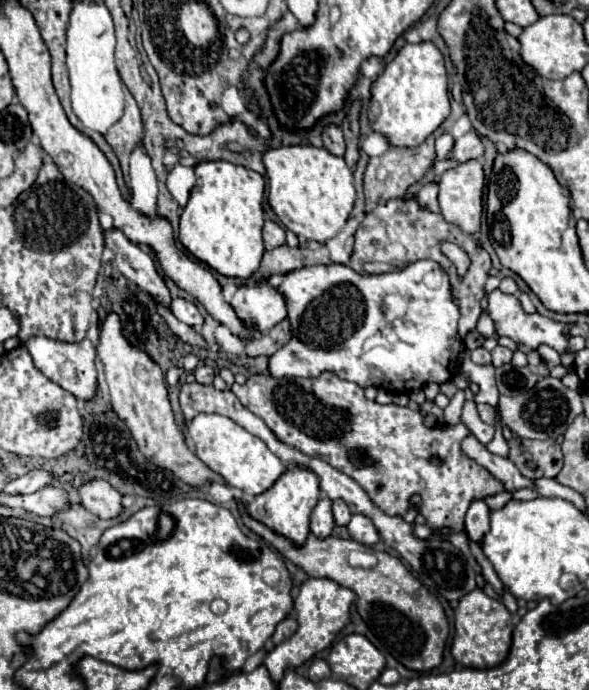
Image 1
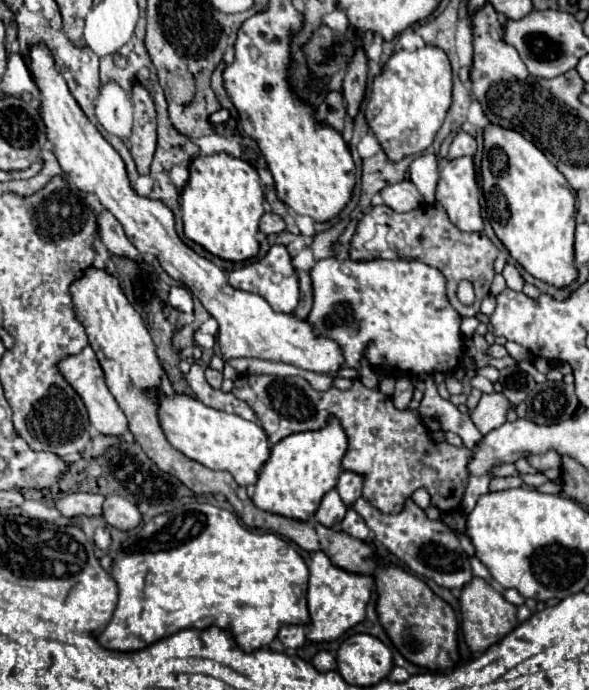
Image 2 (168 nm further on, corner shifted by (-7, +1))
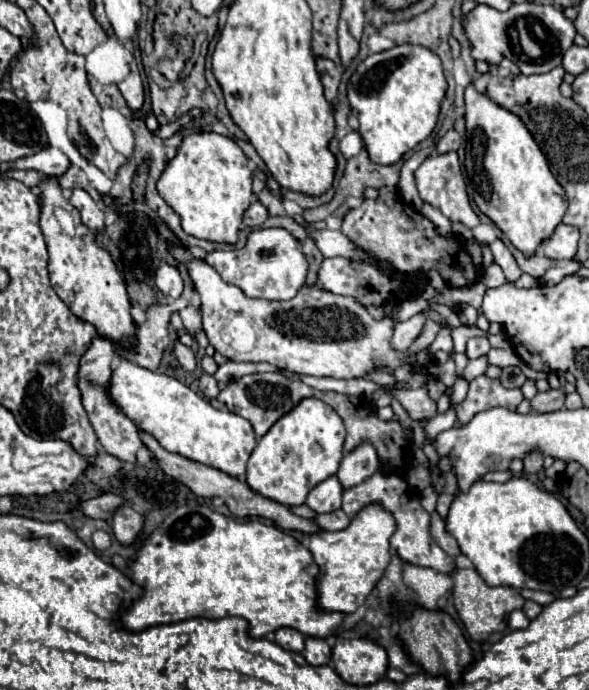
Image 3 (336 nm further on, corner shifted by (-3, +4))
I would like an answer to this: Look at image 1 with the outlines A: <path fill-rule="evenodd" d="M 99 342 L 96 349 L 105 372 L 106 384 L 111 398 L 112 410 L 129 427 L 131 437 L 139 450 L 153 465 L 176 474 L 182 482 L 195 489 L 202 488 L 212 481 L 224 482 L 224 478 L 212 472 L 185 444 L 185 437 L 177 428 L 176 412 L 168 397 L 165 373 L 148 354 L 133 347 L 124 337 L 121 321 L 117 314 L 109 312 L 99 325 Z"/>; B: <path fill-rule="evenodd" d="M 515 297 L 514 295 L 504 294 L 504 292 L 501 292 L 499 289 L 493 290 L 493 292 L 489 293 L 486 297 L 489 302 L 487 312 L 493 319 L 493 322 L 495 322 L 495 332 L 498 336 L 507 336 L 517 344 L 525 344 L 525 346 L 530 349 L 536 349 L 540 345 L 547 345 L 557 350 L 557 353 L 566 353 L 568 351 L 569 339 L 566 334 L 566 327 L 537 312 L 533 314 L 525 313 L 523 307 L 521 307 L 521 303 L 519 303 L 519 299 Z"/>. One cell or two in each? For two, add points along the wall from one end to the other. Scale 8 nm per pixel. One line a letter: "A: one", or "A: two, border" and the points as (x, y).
A: one
B: one

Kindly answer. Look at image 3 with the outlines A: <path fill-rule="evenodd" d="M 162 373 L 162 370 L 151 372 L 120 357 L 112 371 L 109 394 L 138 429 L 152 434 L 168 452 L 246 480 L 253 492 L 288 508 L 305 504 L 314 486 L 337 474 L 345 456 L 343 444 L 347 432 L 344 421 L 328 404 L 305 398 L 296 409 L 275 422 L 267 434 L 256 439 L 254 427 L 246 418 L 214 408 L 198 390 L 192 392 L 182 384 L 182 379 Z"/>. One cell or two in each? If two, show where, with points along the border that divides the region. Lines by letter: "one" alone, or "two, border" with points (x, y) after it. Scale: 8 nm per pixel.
A: two, border (257, 439), (256, 445), (246, 462), (246, 479)

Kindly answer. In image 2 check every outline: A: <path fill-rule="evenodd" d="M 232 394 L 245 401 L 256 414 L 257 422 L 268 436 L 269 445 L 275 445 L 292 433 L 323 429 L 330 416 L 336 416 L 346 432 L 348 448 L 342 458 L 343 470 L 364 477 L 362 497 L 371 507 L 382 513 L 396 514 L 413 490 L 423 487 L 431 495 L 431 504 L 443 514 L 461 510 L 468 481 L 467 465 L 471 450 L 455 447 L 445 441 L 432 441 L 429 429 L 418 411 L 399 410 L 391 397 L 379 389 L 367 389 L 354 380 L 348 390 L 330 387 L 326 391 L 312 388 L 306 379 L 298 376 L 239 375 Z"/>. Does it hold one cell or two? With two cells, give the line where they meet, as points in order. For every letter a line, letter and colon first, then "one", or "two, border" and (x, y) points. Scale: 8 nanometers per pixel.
A: one

